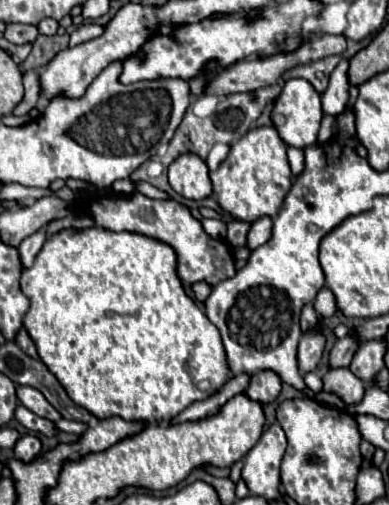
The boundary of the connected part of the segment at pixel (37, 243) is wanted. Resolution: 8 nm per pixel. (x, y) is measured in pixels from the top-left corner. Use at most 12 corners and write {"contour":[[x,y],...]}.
{"contour":[[44,229],[26,237],[20,249],[24,267],[32,265],[48,233]]}

